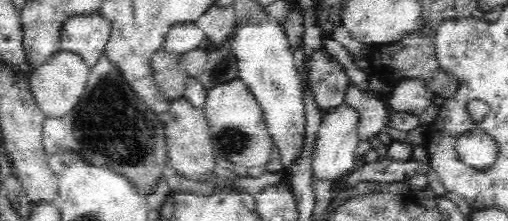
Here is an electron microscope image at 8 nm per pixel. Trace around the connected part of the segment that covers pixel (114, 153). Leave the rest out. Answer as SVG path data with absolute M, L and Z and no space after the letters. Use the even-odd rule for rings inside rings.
M106 58L90 70L80 104L64 118L46 120L44 150L48 158L54 154L76 154L92 168L112 170L124 176L140 198L150 196L156 184L170 174L166 170L170 166L166 122L132 92Z

